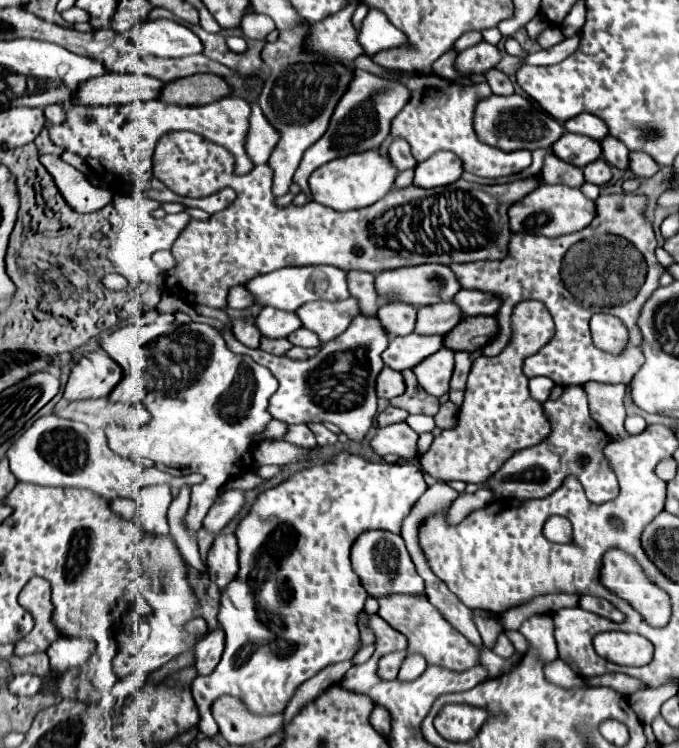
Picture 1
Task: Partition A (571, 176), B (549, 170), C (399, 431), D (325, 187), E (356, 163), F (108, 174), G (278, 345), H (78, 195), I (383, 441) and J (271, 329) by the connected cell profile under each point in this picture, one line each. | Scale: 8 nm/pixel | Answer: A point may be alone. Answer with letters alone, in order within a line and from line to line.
A B
C I
D E
F
G
H
J

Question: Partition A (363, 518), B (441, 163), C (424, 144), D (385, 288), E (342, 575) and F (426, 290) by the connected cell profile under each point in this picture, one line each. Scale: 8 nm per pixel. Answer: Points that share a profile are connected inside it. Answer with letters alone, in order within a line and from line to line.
A E
B
C
D F

